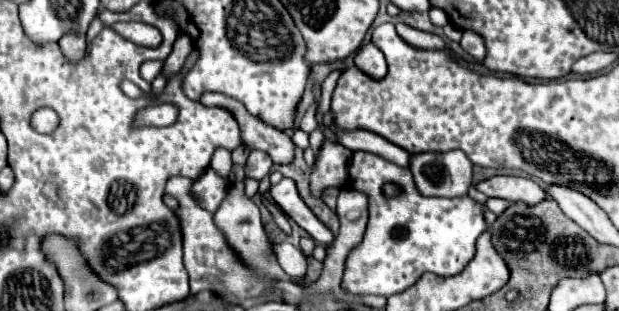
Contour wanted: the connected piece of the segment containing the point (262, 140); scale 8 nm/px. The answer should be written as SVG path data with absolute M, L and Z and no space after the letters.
M206 91L200 97L200 103L208 107L222 107L234 115L234 119L240 125L242 143L250 149L266 151L274 163L290 163L294 157L294 145L290 137L272 125L264 123L260 117L248 113L248 109L234 97L228 97L224 93Z

